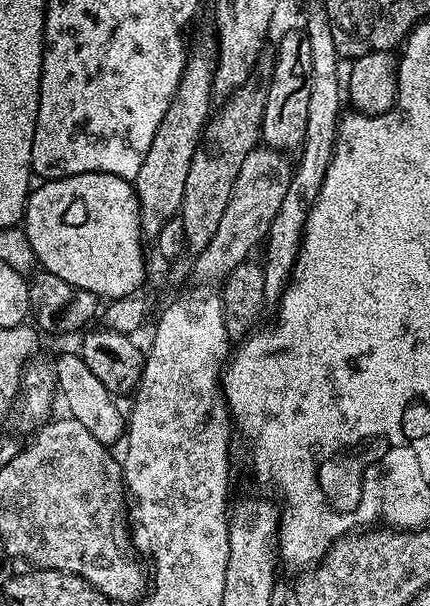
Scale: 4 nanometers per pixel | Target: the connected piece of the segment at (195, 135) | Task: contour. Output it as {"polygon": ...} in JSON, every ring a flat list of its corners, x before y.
{"polygon":[[200,37,198,45,189,49,180,86,176,86,176,94,164,114,164,122,160,122,160,127,156,129,156,138,152,138,152,146,148,146,148,154,140,165,140,174,136,174,132,181,134,192,138,195,143,237,158,237,160,230,164,230,164,222,181,213,189,164,199,140,202,139,203,129,212,116,210,96,215,95,214,71,217,65,218,50,215,37]]}

